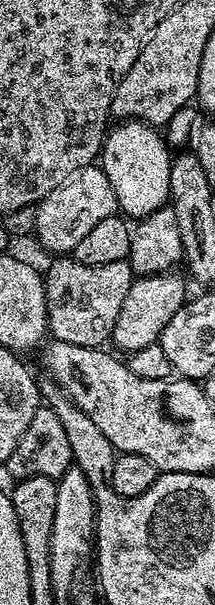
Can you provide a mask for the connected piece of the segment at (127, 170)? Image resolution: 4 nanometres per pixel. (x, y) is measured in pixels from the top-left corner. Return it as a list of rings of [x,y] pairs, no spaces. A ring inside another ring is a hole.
[[[122,120],[107,133],[100,155],[100,168],[116,192],[119,211],[127,219],[141,220],[170,200],[170,164],[172,150],[155,127],[137,120]]]

